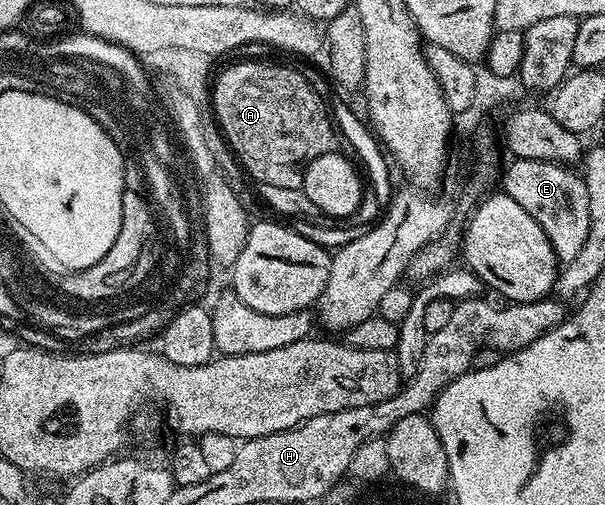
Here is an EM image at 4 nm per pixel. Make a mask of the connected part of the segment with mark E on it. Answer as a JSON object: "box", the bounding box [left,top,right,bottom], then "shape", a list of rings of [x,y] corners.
{"box":[502,158,589,261],"shape":[[[515,158],[510,162],[512,164],[503,172],[502,191],[543,227],[560,261],[575,258],[585,245],[589,231],[589,194],[584,177],[570,167],[544,160]]]}

